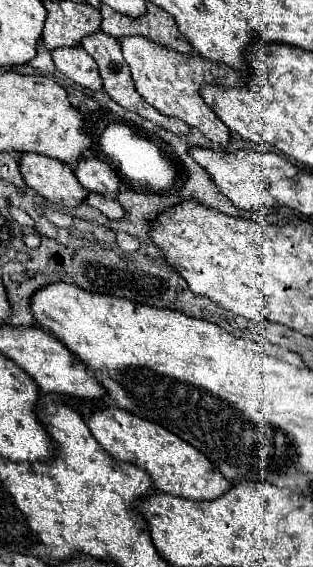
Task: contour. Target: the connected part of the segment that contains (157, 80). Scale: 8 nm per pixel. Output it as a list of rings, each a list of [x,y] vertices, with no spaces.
[[[142,36],[120,38],[120,44],[122,44],[122,54],[132,70],[136,90],[150,106],[154,106],[164,116],[174,116],[174,118],[184,120],[188,126],[200,130],[214,144],[220,144],[220,146],[230,144],[228,126],[204,102],[204,98],[200,96],[200,88],[204,88],[206,84],[226,86],[226,82],[228,82],[228,86],[242,86],[246,82],[244,76],[236,74],[228,66],[222,66],[218,62],[210,62],[198,54],[184,56],[174,50],[166,50],[164,46],[158,46],[156,42],[150,42]]]

